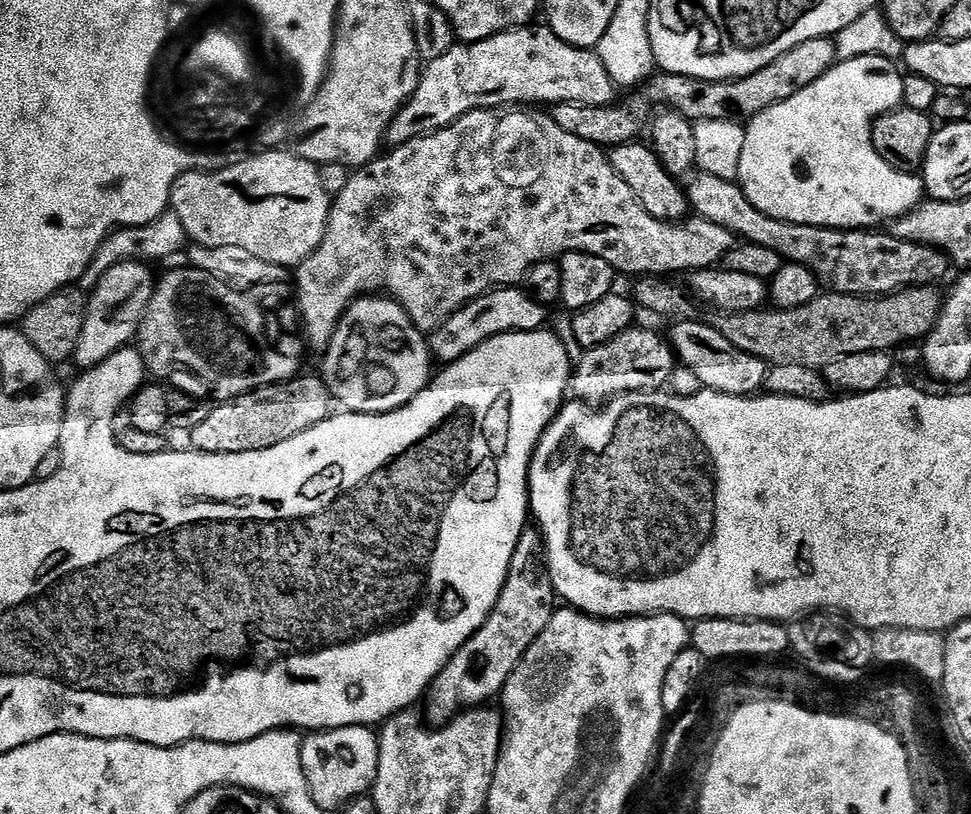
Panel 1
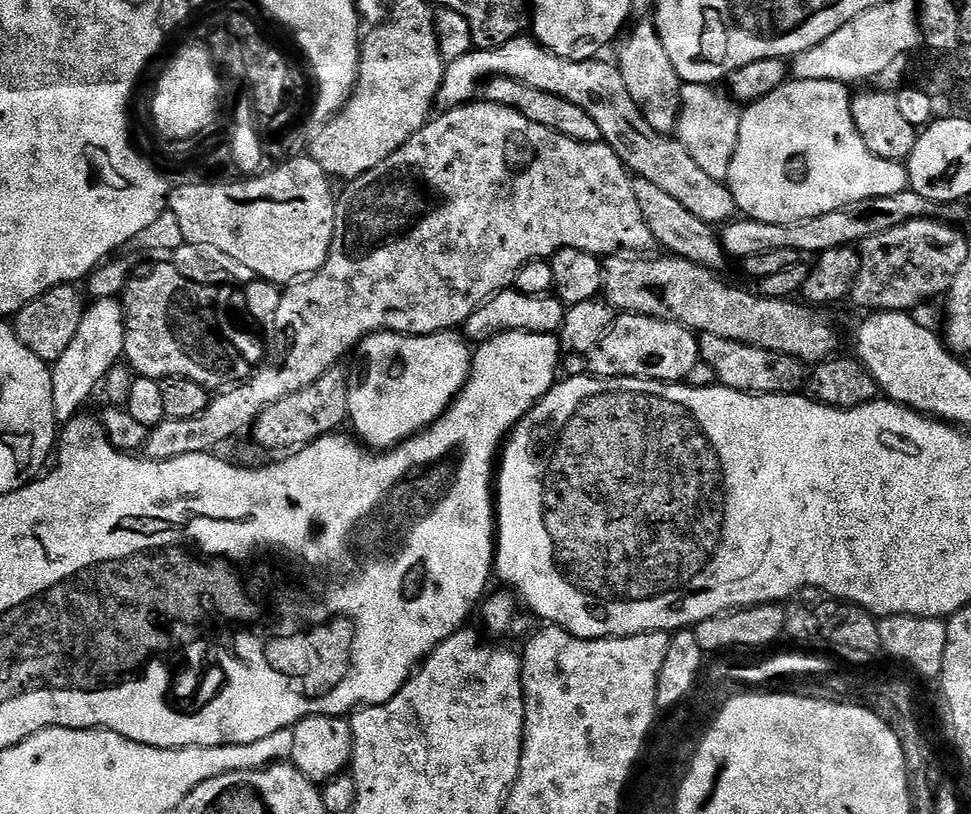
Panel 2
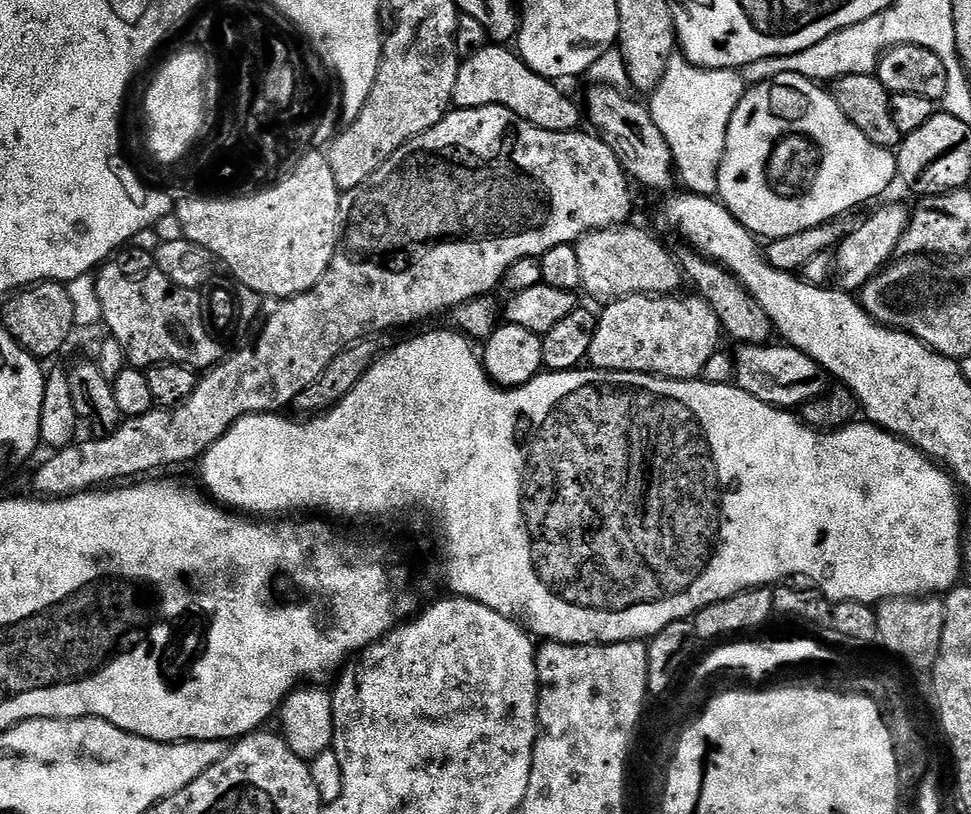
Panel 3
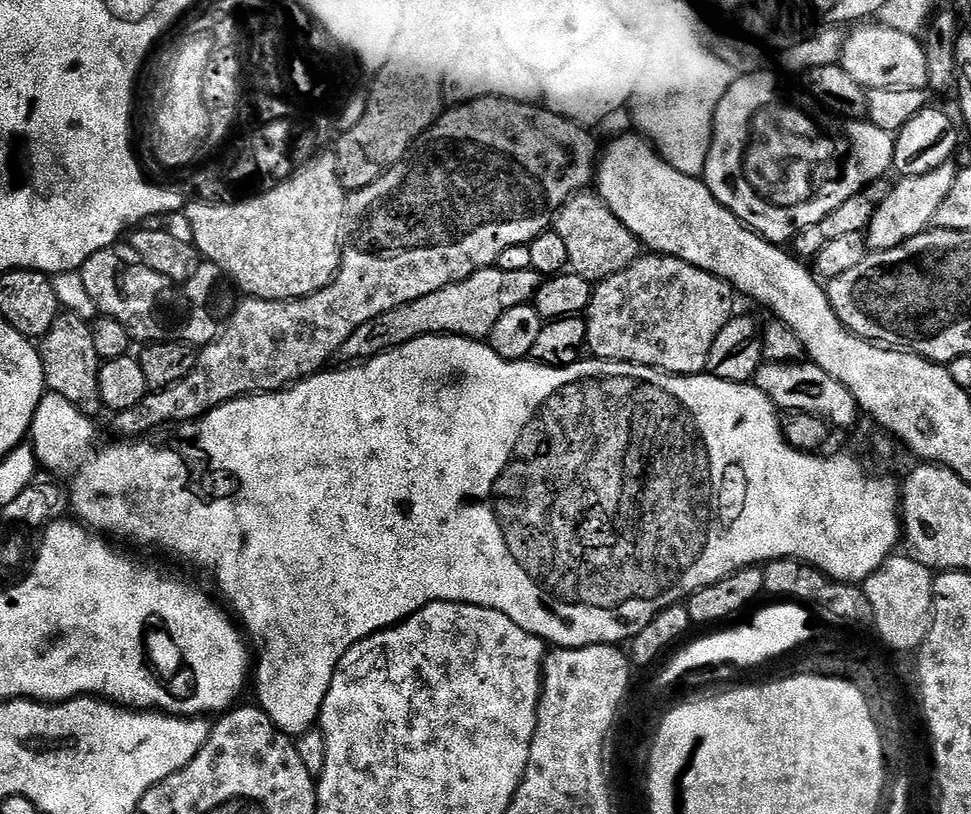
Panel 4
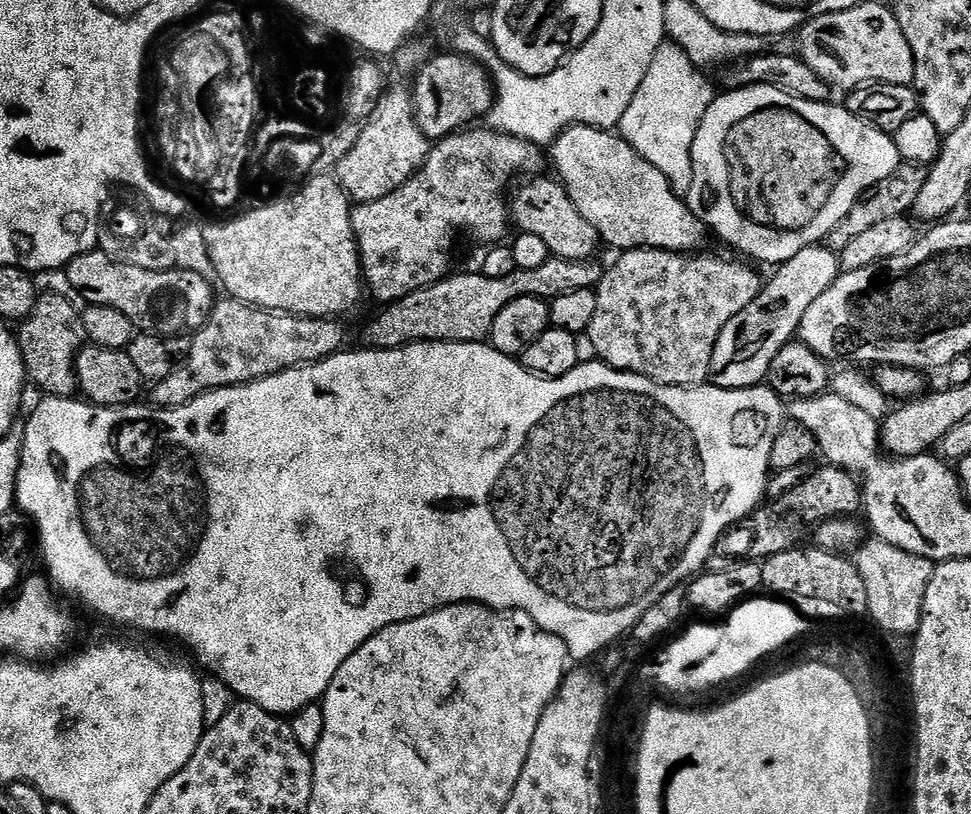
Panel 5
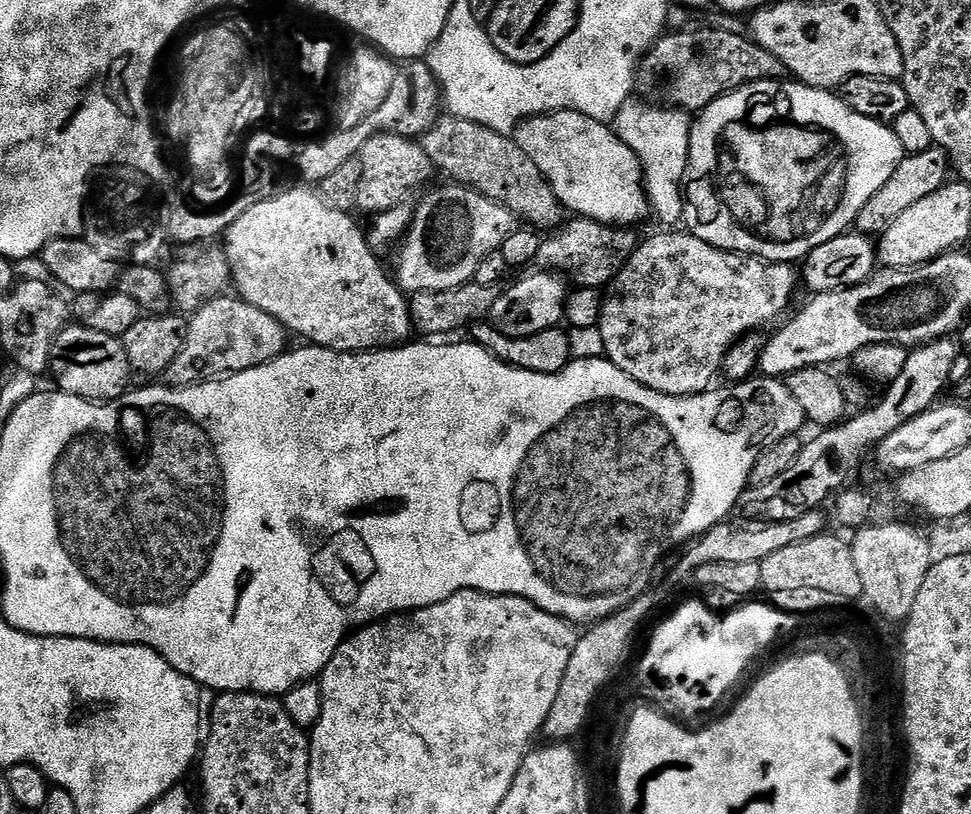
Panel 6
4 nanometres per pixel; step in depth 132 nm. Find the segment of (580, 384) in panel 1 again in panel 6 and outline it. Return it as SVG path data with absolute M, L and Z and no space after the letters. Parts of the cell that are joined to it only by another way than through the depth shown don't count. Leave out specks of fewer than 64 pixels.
M684 230L668 232L665 236L652 236L645 244L643 241L637 247L635 254L628 260L628 265L616 275L616 279L612 281L604 296L604 305L598 325L600 340L604 343L603 355L610 363L623 370L627 376L634 378L640 384L645 384L647 388L655 392L661 392L667 396L698 396L701 392L707 392L713 387L712 376L721 375L724 367L724 355L732 349L733 344L745 334L752 334L760 330L763 324L773 323L772 325L775 325L777 323L775 320L787 310L788 303L792 300L792 291L796 288L796 280L798 284L797 269L795 272L792 268L795 267L791 263L774 264L735 252L723 252L721 248L710 246Z

